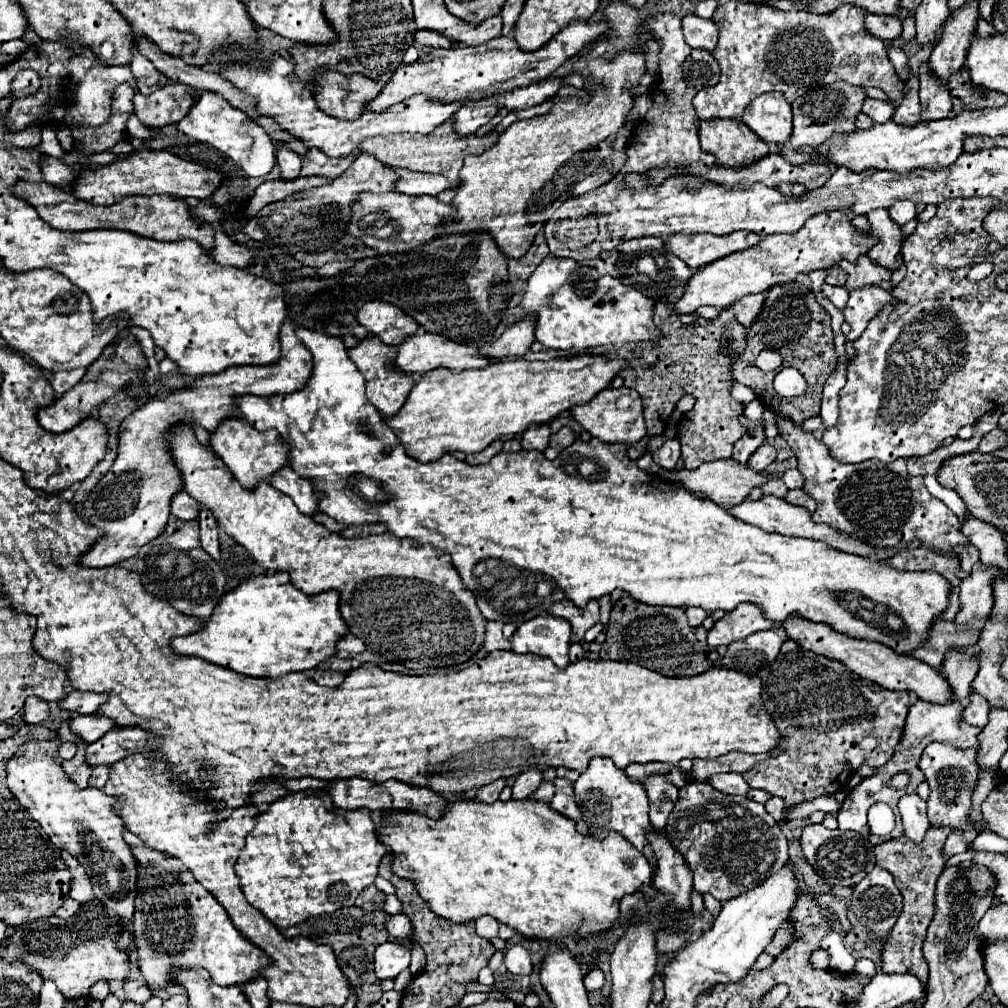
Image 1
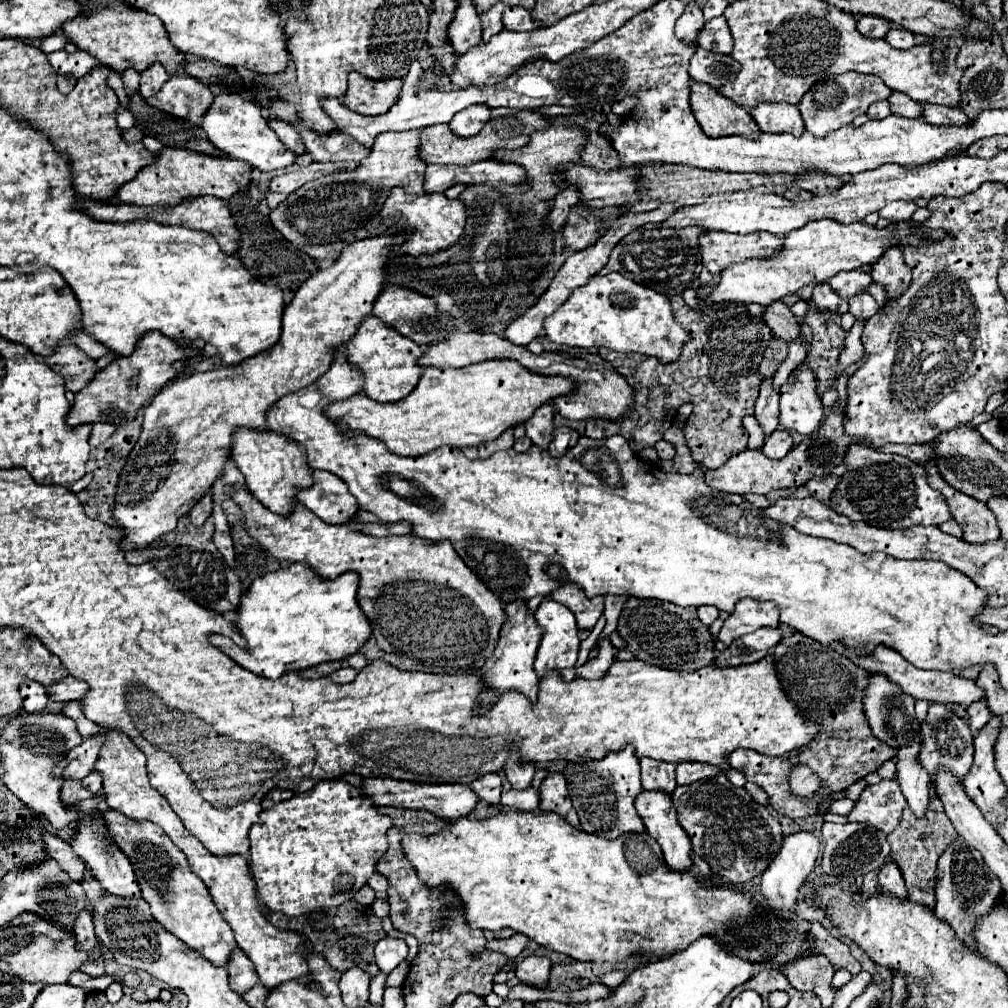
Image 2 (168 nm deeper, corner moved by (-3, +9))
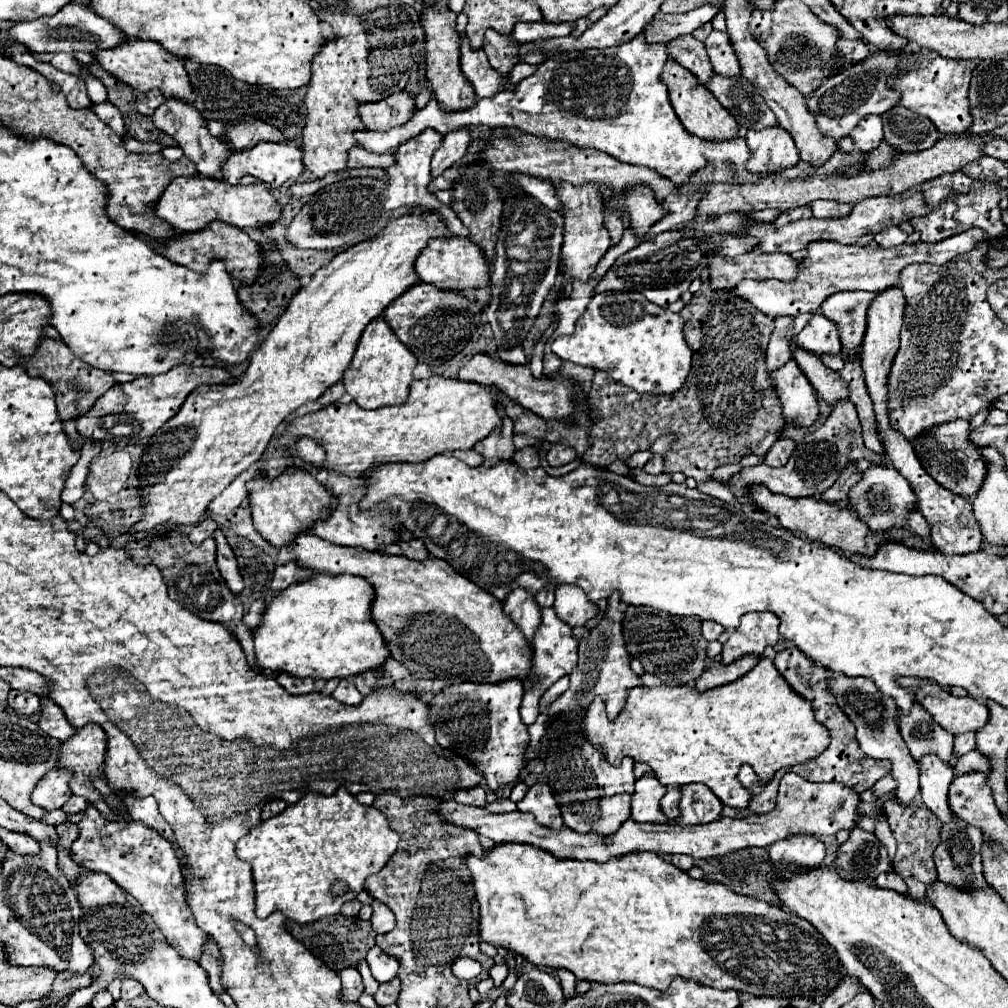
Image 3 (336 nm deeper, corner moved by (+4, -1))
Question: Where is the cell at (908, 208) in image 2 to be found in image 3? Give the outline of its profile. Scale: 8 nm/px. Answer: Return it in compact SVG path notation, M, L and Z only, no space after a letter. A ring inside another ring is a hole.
M888 227L886 231L880 231L880 233L876 233L874 235L874 239L876 239L876 243L880 245L880 247L894 247L894 245L900 245L900 243L904 243L906 241L906 233L900 229L900 227Z

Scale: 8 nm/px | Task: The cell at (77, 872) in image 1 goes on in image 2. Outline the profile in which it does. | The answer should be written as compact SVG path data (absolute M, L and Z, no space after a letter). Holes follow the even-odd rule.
M47 831L43 833L43 843L45 843L47 855L51 855L71 875L71 879L81 881L81 877L85 875L85 867L83 867L81 859L75 855L75 851L71 849L71 845Z

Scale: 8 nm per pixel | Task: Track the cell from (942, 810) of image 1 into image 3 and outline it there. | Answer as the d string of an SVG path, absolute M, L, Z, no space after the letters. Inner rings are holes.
M914 705L910 713L900 715L900 733L910 749L914 761L920 761L924 755L934 753L944 763L952 763L954 759L954 735L932 719L926 709Z

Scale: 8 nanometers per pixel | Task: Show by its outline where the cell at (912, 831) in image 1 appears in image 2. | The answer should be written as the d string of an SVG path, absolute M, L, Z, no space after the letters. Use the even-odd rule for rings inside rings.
M871 673L869 683L863 693L863 711L865 719L873 731L873 735L897 749L897 781L899 787L911 807L911 811L921 817L927 811L929 803L929 775L923 771L923 765L919 763L917 755L921 749L921 733L919 733L919 721L915 719L915 699L901 691L899 685L889 681L883 673Z

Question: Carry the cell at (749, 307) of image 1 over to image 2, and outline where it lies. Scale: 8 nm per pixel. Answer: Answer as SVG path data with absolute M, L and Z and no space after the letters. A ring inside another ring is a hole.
M775 301L767 307L765 321L771 327L771 331L787 343L793 343L801 337L801 325L797 323L795 315L783 301Z

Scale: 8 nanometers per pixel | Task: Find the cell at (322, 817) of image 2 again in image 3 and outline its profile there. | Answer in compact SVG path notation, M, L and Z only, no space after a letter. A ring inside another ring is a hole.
M338 789L332 795L304 795L296 805L288 805L282 813L252 827L246 837L236 843L236 855L252 865L256 885L256 915L268 917L272 911L282 911L286 919L296 923L312 923L322 917L340 913L342 905L356 899L364 889L364 879L378 873L396 851L400 837L388 829L384 813L376 807L360 805L348 791Z

